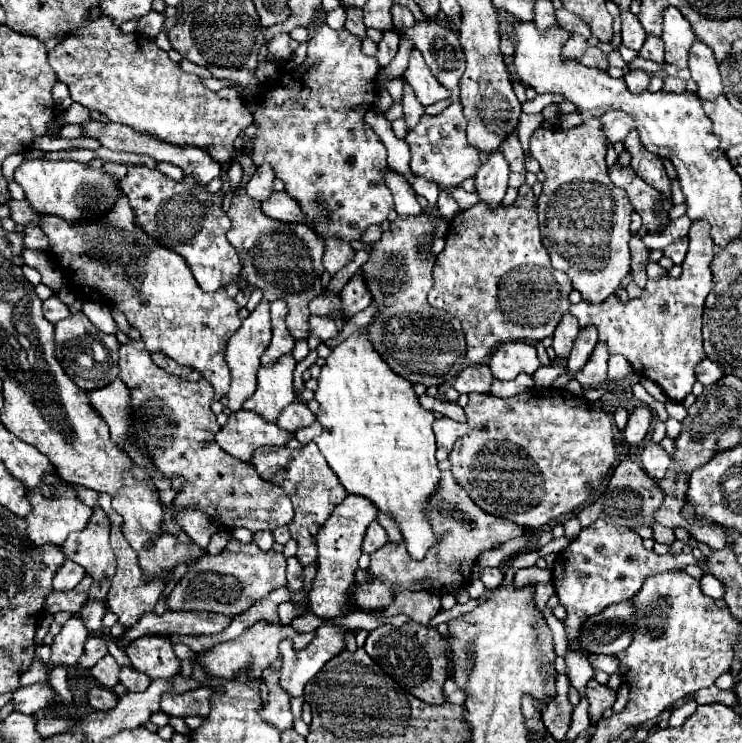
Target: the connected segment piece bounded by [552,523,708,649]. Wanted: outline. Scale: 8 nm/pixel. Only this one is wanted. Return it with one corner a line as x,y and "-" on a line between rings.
594,523
592,527
584,527
576,539
570,541
570,545
556,555
554,567
552,567
552,581
556,595
560,603
566,607
566,633
570,637
570,643
580,649
578,645
578,633
580,625
590,617
600,613
612,603
628,601
636,591
640,591
646,577
670,571
684,565
696,565
700,563
704,571
708,571
706,559
698,561
694,555
656,555
654,551
646,551
642,545
642,537
628,527
614,527
608,523

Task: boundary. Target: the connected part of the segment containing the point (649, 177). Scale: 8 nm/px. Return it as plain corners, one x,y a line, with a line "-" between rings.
630,131
630,135
624,141
624,147
632,157
632,169
636,171
636,175
640,175
654,189
658,189
664,199
670,199
672,197
670,177
666,175
660,157
644,149
644,145
640,143
638,131

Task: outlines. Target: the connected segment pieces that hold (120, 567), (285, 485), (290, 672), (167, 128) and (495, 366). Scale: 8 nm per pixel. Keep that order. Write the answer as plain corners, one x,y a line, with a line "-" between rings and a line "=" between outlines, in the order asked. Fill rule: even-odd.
100,493
98,505
106,511
106,515
108,515
110,523
112,523
112,529
110,529
110,545
112,545
114,555
116,555
116,561
118,561
118,565
116,565
116,575
114,575
114,579
112,579
112,587
110,587
110,591
108,591
108,609
118,615
118,619
120,619
120,623
122,623
124,627
130,627
130,625
134,625
142,615
146,615
148,611
154,611
156,601
160,599
160,595
162,595
162,591
164,591
164,587
166,587
166,579
152,579
152,583
148,583
148,581
144,579
144,573
142,573
142,569
140,569
140,565
138,565
138,561
136,561
136,553
134,553
134,549
126,543
126,539
124,539
124,535
122,535
122,531
120,531
122,519
116,517
114,509
110,507
110,495
=
308,443
300,449
288,449
288,447
258,447
254,451
254,469
264,481
270,481
284,489
284,493
290,497
294,505
294,519
290,521
290,533
292,539
298,543
298,561
306,565
316,565
318,561
318,547
316,547
316,533
330,517
332,509
342,503
342,499
348,495
344,487
340,487
340,481
336,475
332,475
332,469
328,467
326,459
320,455
316,443
=
322,625
316,629
314,641
302,649
294,651
292,643
286,639
280,643
280,655
284,665
280,669
280,687
292,697
302,697
306,683
324,667
328,659
344,649
344,635
348,629
=
94,19
88,27
58,43
52,51
48,51
48,61
56,71
56,77
68,85
70,95
76,103
100,111
110,121
124,123
136,131
156,135
158,139
166,139
172,145
200,147
220,163
234,161
234,141
246,127
252,125
252,113
234,89
206,89
196,75
180,71
178,65
170,61
168,53
156,45
154,39
148,39
140,33
122,33
108,19
=
512,341
496,347
488,367
492,369
496,379
508,381
520,373
532,375
540,367
540,361
536,357
536,347
532,343

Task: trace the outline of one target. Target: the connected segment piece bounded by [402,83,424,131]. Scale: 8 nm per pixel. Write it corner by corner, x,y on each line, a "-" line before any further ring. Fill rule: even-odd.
404,83
404,97
402,97
402,105
404,105
404,119
408,125
408,131
412,127
416,127
416,123
420,121
420,117
424,115
424,107
420,105
420,101
416,99
414,91
410,85

